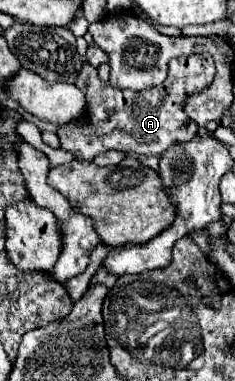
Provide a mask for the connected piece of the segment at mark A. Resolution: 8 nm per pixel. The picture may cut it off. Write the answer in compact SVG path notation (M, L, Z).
M208 53L170 61L166 81L150 91L112 87L108 81L98 79L94 65L84 63L82 71L78 73L76 87L86 95L86 113L80 121L72 121L58 129L62 149L74 151L76 157L84 161L92 161L96 155L106 151L162 157L170 147L192 141L198 135L198 125L186 115L184 103L190 95L210 87L212 79L214 61Z

